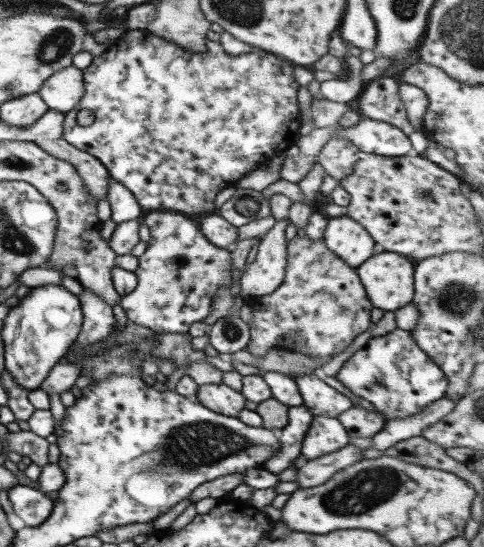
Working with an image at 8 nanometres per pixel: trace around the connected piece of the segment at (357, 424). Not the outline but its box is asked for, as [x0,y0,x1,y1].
[337,407,386,440]

